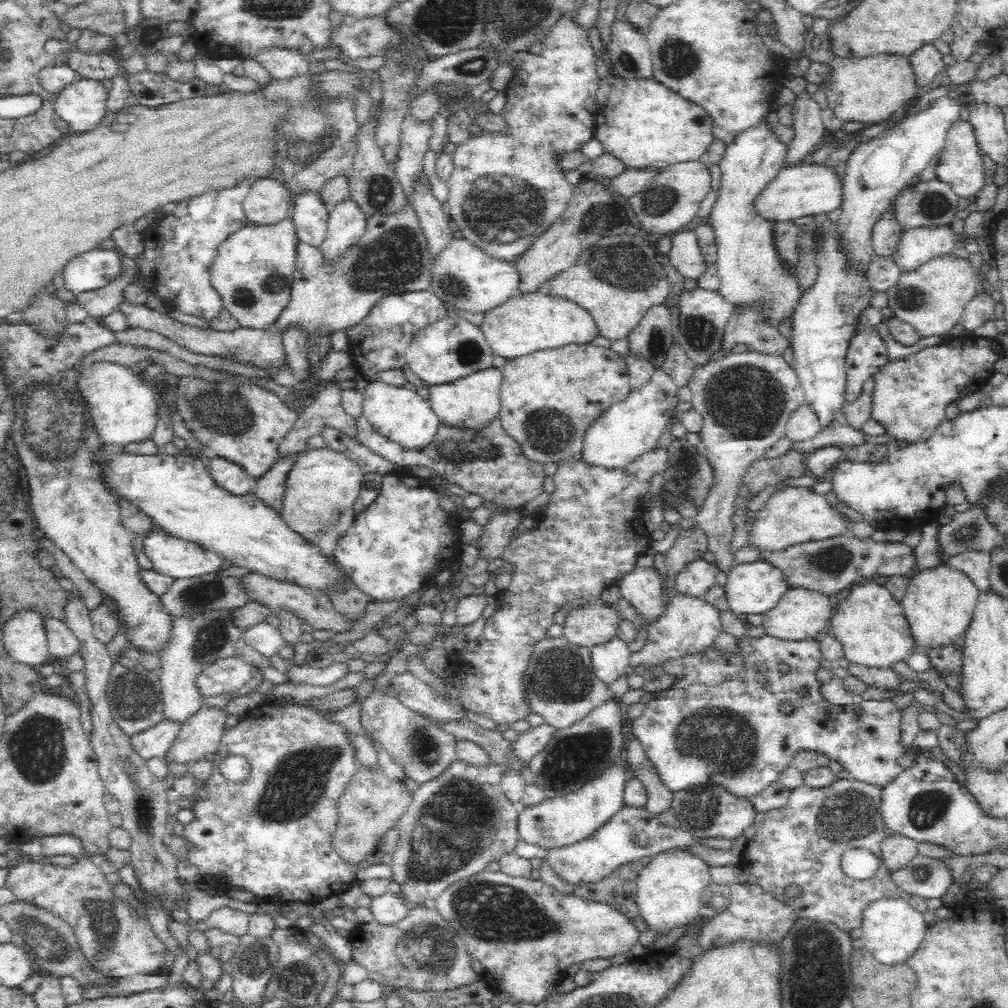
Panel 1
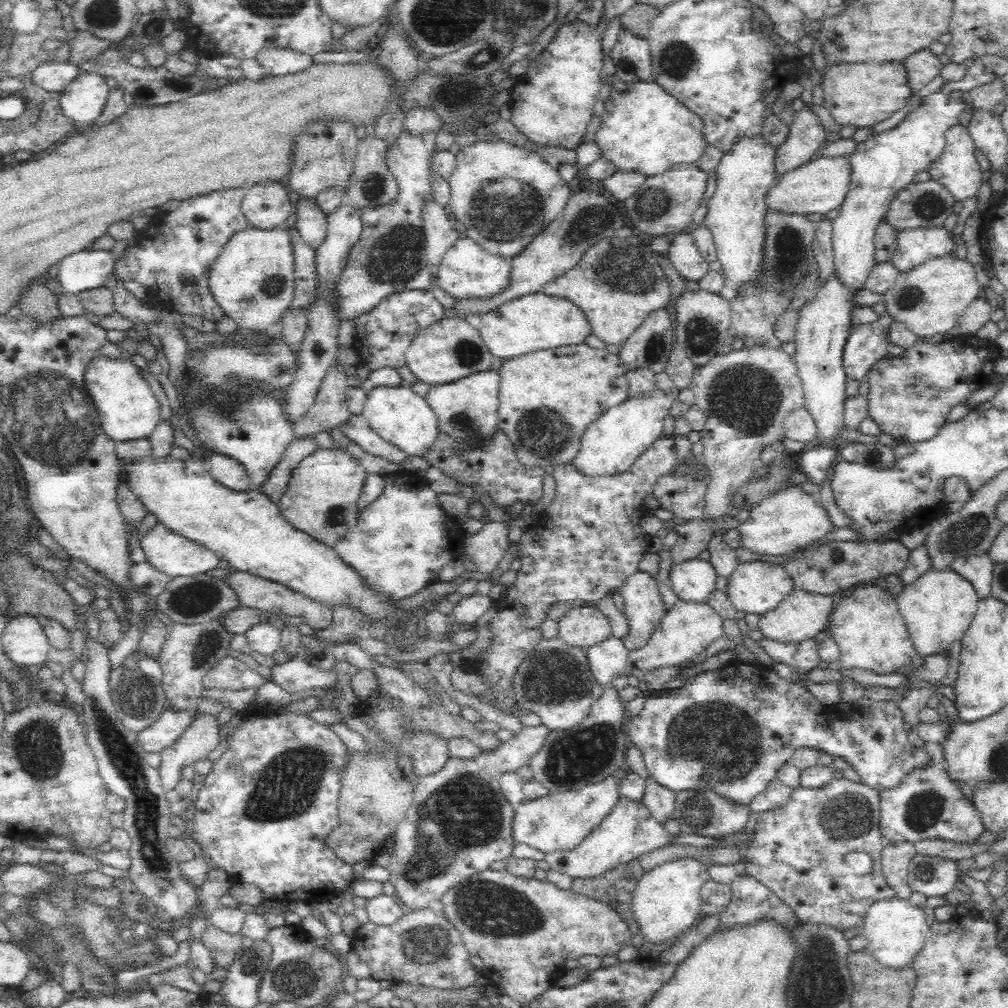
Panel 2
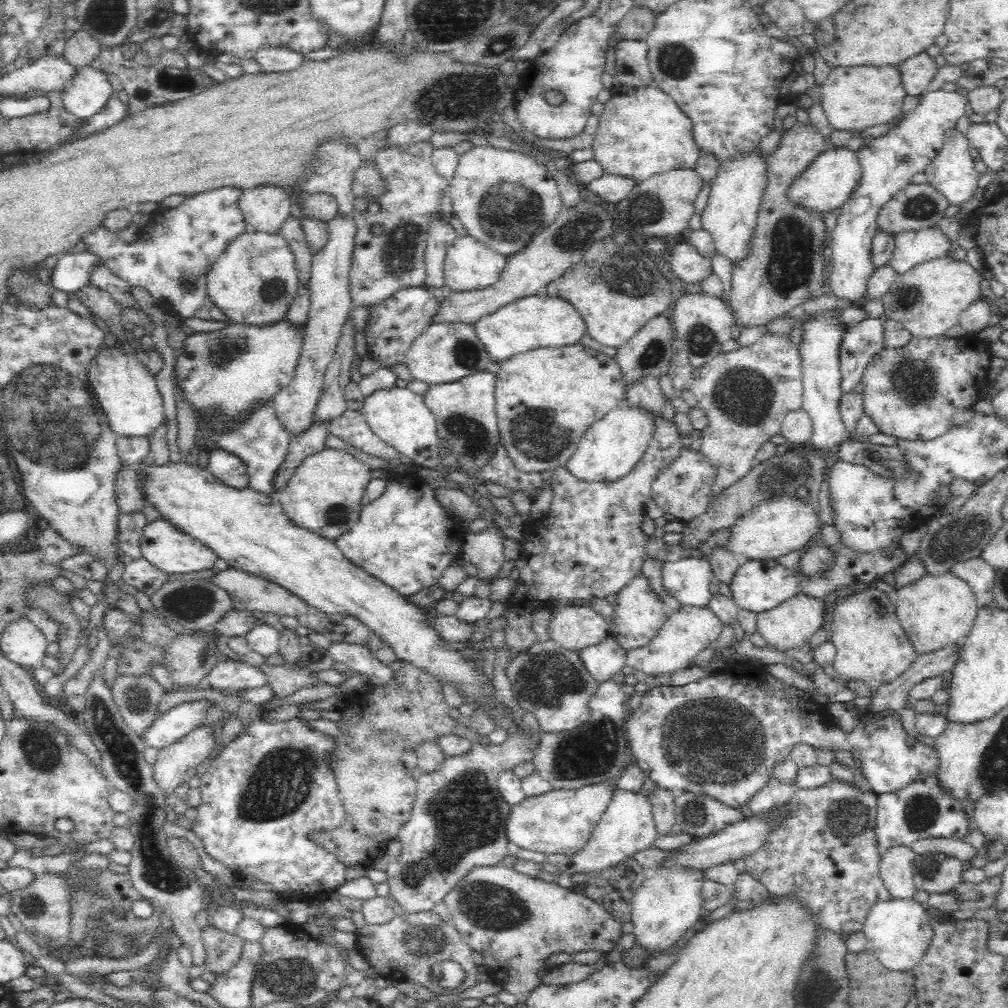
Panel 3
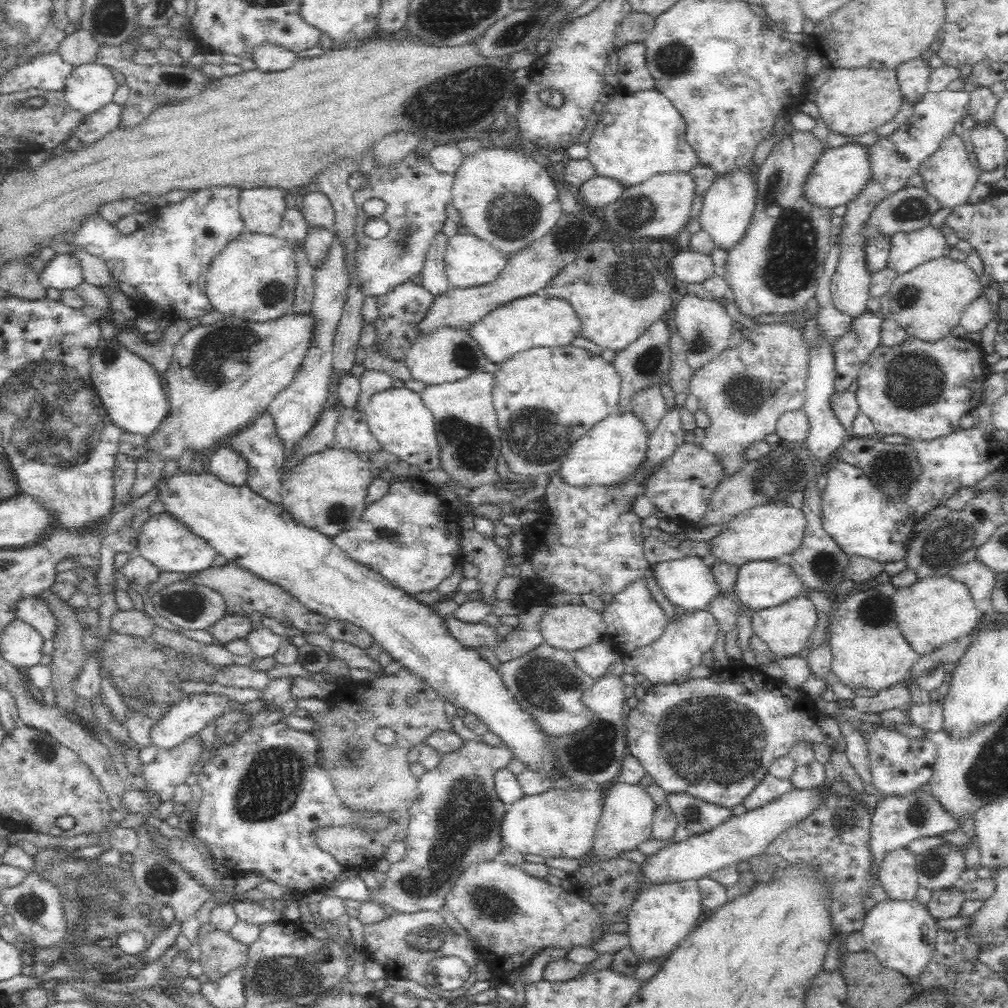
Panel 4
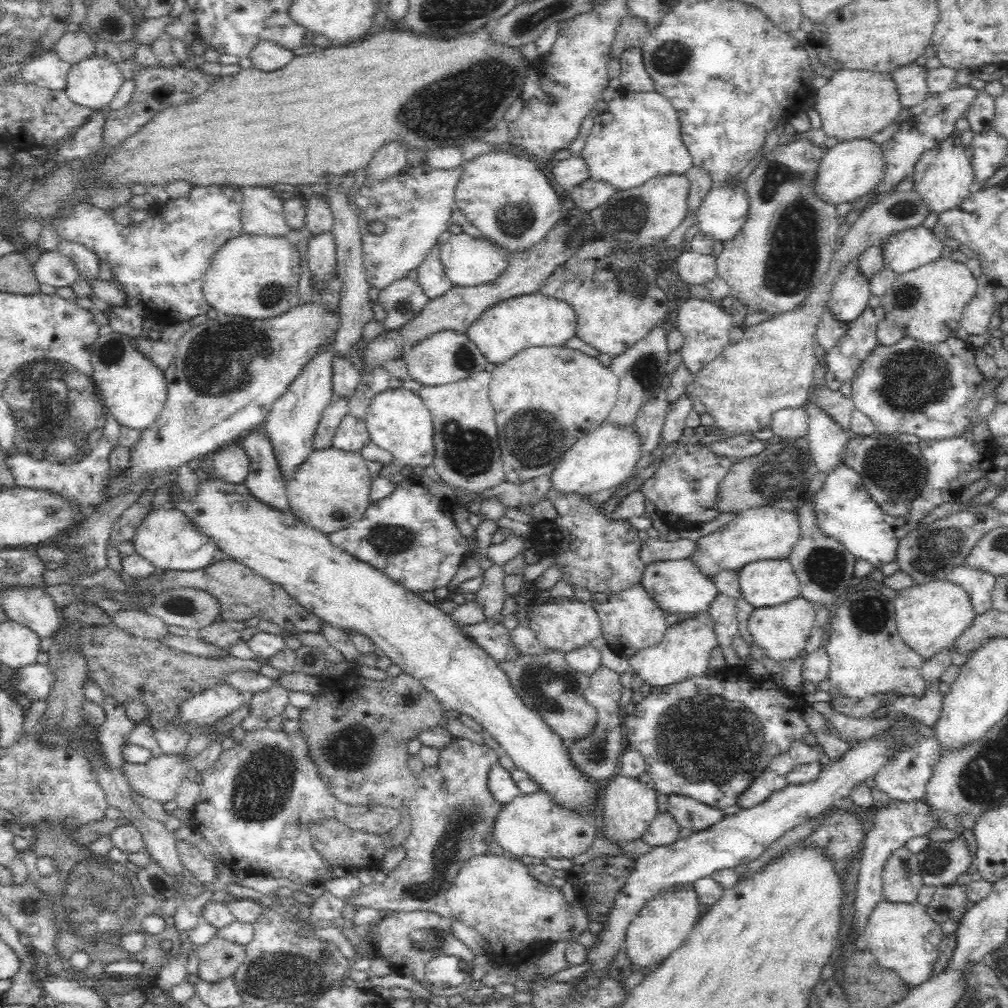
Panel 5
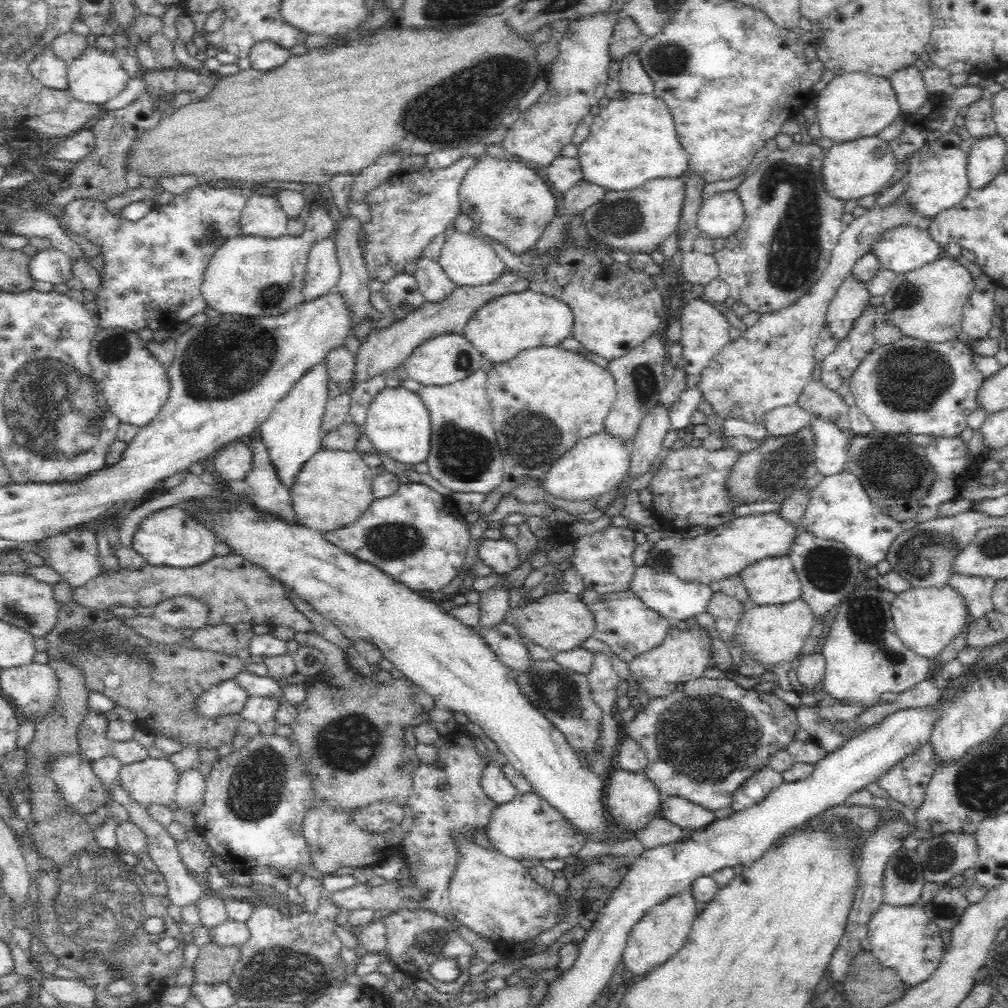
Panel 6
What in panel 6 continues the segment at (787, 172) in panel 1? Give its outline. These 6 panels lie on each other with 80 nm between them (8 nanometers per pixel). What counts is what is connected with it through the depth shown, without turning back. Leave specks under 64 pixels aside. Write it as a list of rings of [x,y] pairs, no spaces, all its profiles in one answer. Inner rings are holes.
[[[877,135],[860,137],[851,141],[836,143],[825,150],[821,168],[821,182],[824,191],[832,199],[846,202],[876,194],[896,172],[894,157],[889,143]]]

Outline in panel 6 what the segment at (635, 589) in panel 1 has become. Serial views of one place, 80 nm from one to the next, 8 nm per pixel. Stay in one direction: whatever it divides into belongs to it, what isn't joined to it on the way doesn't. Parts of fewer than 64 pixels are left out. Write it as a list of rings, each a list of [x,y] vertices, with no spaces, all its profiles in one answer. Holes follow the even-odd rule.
[[[634,589],[601,595],[601,600],[590,604],[589,608],[596,619],[594,638],[607,644],[613,654],[626,663],[636,655],[658,646],[672,626],[670,620],[660,615],[658,611],[648,608]]]

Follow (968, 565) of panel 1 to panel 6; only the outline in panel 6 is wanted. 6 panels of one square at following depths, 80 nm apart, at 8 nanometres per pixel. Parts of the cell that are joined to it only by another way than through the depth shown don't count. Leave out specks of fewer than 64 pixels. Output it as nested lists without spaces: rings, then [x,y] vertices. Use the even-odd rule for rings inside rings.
[[[951,571],[947,583],[964,595],[970,620],[980,618],[994,608],[991,592],[995,587],[995,580],[991,576]]]

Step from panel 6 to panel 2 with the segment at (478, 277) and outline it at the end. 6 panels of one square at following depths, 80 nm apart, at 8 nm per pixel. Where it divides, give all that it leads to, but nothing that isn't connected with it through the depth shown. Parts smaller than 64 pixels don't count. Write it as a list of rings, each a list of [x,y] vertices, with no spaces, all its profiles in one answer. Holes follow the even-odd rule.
[[[459,238],[440,259],[440,266],[434,274],[433,287],[452,296],[454,300],[492,300],[494,296],[511,286],[512,268],[509,261],[497,255],[490,255],[474,241]]]

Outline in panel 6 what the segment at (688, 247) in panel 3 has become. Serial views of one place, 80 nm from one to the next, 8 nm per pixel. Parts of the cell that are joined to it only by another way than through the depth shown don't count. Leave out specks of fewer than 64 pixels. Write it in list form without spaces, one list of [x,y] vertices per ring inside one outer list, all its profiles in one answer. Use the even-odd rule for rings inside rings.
[[[686,252],[680,262],[680,275],[684,276],[686,282],[692,285],[702,285],[704,288],[719,278],[717,260],[713,255],[700,252]]]

